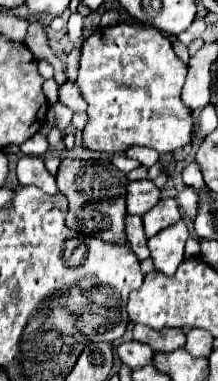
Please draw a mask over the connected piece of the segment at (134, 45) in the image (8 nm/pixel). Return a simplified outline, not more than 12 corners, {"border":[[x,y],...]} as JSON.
{"border":[[147,26],[81,46],[83,146],[173,152],[187,66]]}

